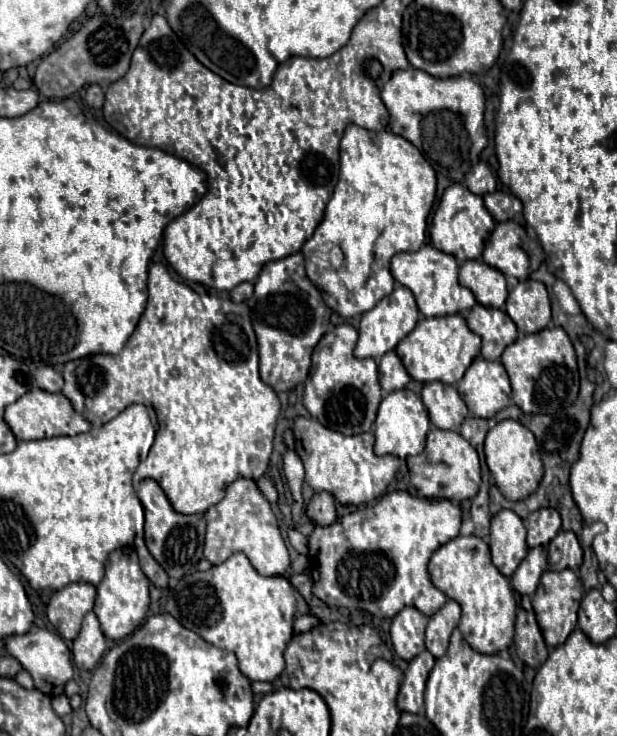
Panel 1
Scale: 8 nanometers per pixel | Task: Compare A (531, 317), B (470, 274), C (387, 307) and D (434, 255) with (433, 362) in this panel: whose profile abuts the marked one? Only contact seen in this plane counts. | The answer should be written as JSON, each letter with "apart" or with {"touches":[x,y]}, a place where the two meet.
{"A":"apart","B":"apart","C":{"touches":[408,332]},"D":{"touches":[441,316]}}

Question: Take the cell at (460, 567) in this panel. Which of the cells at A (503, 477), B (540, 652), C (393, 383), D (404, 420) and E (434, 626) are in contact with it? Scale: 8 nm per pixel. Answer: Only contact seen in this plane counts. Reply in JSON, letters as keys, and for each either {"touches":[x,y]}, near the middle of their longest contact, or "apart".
{"A":"apart","B":{"touches":[514,625]},"C":"apart","D":"apart","E":{"touches":[459,606]}}

